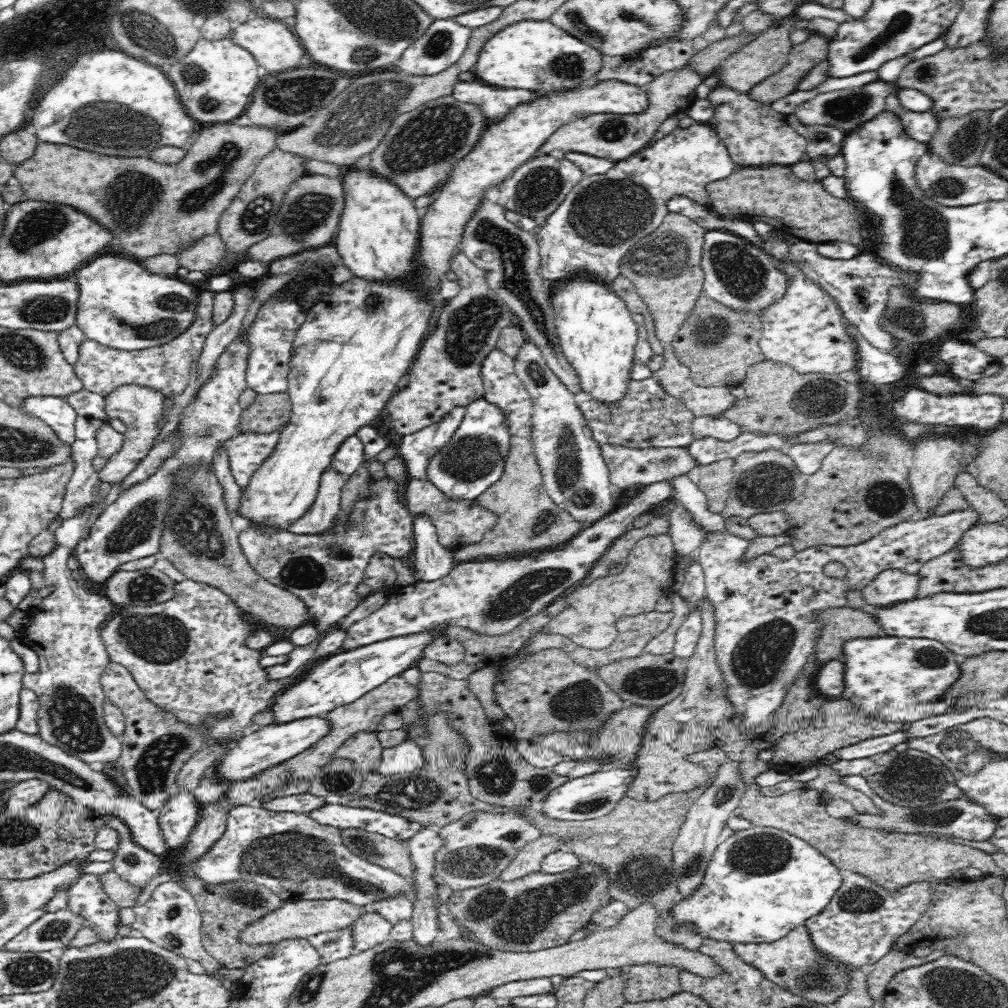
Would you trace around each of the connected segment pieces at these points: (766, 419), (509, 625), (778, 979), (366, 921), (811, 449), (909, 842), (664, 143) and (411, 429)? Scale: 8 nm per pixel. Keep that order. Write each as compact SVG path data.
M766 359L764 362L756 363L748 368L746 378L741 383L746 393L744 398L736 401L736 404L723 413L723 417L738 424L743 433L750 434L778 434L785 438L794 438L802 432L808 432L812 428L824 426L824 424L838 424L842 420L853 416L858 411L858 403L864 393L860 392L857 384L846 382L839 374L802 374L787 364Z
M662 481L642 486L640 492L631 499L625 501L612 512L606 514L596 523L585 528L568 543L564 544L564 550L549 551L546 554L538 554L536 558L522 558L522 560L500 560L488 558L484 561L458 563L448 572L448 576L442 576L430 582L415 581L412 585L400 586L395 584L388 590L387 599L382 608L365 616L362 620L352 624L346 630L346 640L342 650L356 650L367 644L380 642L380 640L392 637L404 636L415 632L427 630L439 630L441 627L454 625L478 631L484 635L503 635L516 628L529 616L539 613L546 605L555 598L562 597L580 584L581 580L588 574L592 565L608 550L616 538L624 535L634 523L634 519L642 513L652 512L660 502L668 500L674 494L674 487L668 481Z
M805 924L798 926L781 940L760 944L734 943L733 950L745 963L760 969L766 979L812 1003L832 1006L840 996L848 992L848 982L852 980L852 977L848 977L848 965L815 948Z
M367 912L351 926L355 952L370 950L390 939L393 924L376 912Z
M829 441L808 442L808 444L791 445L785 449L788 457L794 461L797 471L810 476L820 470L822 460L828 456L836 444Z
M758 783L747 785L733 814L749 820L753 826L777 828L808 841L836 865L842 873L863 874L879 886L896 892L914 882L952 880L963 876L964 868L976 868L992 877L1006 878L994 857L985 851L929 835L886 833L872 828L853 826L848 821L835 819L825 809L819 791L803 787L780 796L765 796Z
M699 122L698 124L691 125L687 128L682 128L681 126L674 128L674 130L672 130L670 134L664 136L664 138L655 140L652 144L647 145L642 150L639 150L637 153L634 153L632 156L629 156L624 160L617 161L615 165L603 175L587 175L582 177L581 182L572 188L572 191L566 195L566 198L560 203L560 206L558 206L558 208L556 208L556 210L550 214L545 224L539 226L539 229L536 232L536 239L538 239L538 248L541 256L541 278L544 281L556 283L560 280L572 279L580 276L593 279L599 283L610 285L612 280L621 274L619 268L621 265L621 260L624 258L625 254L643 236L649 235L654 229L657 229L662 224L662 222L664 222L665 216L669 213L666 204L668 200L674 198L674 196L687 196L690 198L690 200L708 207L710 197L708 197L707 185L728 178L735 170L737 170L737 168L738 166L732 160L727 146L724 144L724 141L716 134L713 126Z
M462 250L449 262L457 276L460 292L442 308L437 327L419 348L409 368L409 382L404 390L394 393L386 412L392 422L391 433L406 437L439 422L448 412L484 397L480 370L486 356L497 347L503 328L517 325L517 316L489 287L485 272L478 268Z

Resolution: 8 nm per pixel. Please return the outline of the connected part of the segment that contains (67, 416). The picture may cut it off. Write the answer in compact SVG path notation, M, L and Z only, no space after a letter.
M38 396L27 399L19 408L21 412L40 418L50 426L56 435L71 445L75 439L75 423L77 412L67 402L67 398L54 396Z

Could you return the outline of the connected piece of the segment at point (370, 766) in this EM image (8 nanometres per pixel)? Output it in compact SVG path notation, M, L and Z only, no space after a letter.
M360 731L345 740L332 758L350 759L359 771L374 771L380 764L384 749L376 731Z

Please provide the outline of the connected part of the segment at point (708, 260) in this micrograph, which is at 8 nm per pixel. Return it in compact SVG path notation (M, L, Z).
M708 230L704 234L700 266L704 273L704 282L701 284L703 294L738 312L760 315L762 310L786 294L791 280L770 254L745 238L722 230Z

